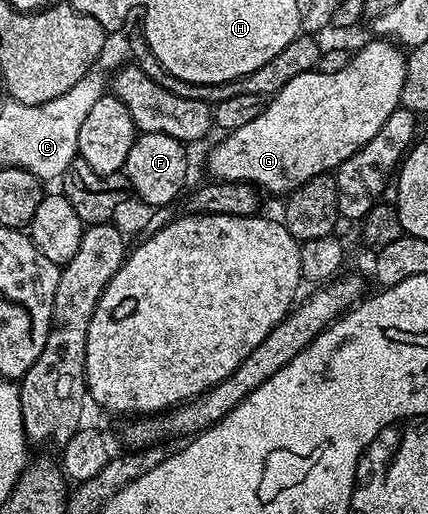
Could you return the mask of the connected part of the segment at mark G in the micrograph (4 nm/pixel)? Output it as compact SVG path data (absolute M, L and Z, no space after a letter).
M382 37L372 40L348 58L345 69L337 73L325 73L318 69L301 73L301 77L293 77L285 89L270 96L263 111L257 113L253 121L230 132L208 153L210 178L224 183L250 185L260 192L268 191L271 195L283 197L313 177L334 172L346 159L353 157L353 153L360 151L377 134L377 129L389 121L389 113L401 106L399 98L405 85L407 55L394 42Z

